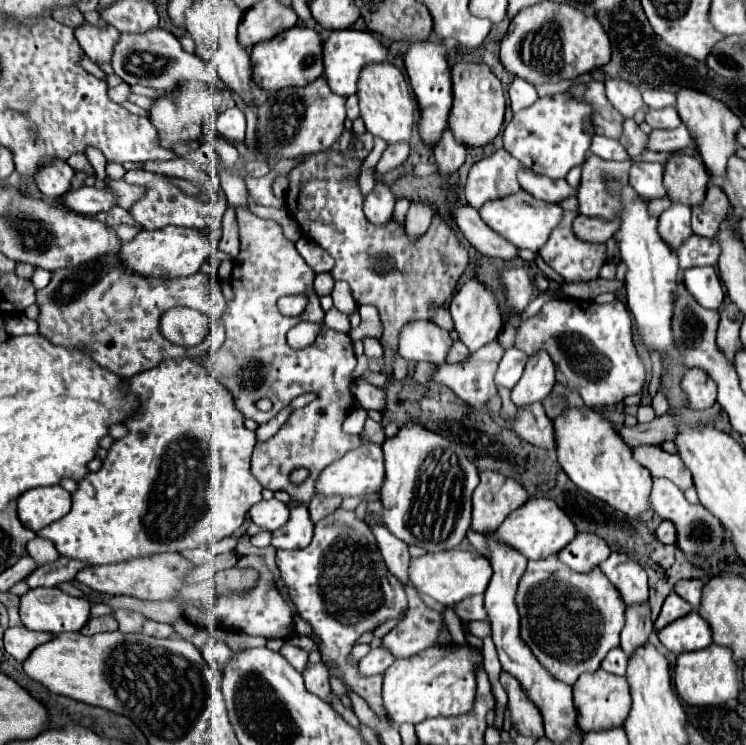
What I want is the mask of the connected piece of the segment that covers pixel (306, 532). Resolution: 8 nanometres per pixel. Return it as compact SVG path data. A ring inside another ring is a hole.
M299 505L291 509L291 517L283 529L277 529L273 533L271 545L275 549L285 549L285 551L299 551L305 549L313 539L313 527L309 521L307 505Z

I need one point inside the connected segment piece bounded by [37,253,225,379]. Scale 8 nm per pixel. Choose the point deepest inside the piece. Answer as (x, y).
(92, 308)

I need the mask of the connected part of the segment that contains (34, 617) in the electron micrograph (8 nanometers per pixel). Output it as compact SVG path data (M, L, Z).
M29 589L21 597L19 615L27 629L49 631L53 635L79 631L89 621L91 603L83 597L71 597L61 589Z

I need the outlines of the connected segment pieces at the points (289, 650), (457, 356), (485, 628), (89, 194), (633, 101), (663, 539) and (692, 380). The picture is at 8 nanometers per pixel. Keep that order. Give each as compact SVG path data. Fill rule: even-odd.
M285 643L279 653L281 653L299 673L305 669L307 657L309 657L309 653L307 653L305 649L301 649L301 647L297 647L297 645L291 645L291 643Z
M453 341L453 345L451 345L445 361L447 361L447 363L457 363L457 361L463 361L467 355L469 355L469 353L467 353L467 347L465 347L461 341Z
M471 621L471 623L469 623L469 629L471 629L471 633L473 633L475 637L479 637L479 639L485 639L485 637L491 635L491 625L489 625L489 621Z
M81 187L81 189L73 189L67 191L61 197L61 203L79 215L97 215L101 211L109 211L115 203L113 203L113 195L109 193L109 189L95 189L95 187Z
M607 79L605 89L607 89L607 99L623 117L633 117L633 113L643 107L639 89L633 87L629 81Z
M661 521L661 525L655 531L655 537L659 543L667 545L667 543L675 543L675 527L669 521Z
M687 369L683 377L683 391L689 397L693 409L709 409L717 401L715 381L703 369Z

